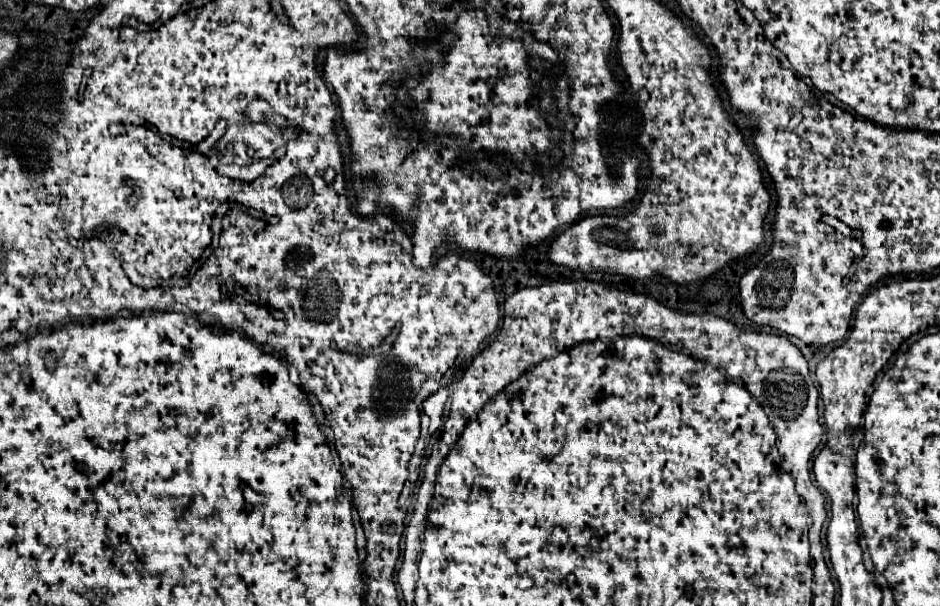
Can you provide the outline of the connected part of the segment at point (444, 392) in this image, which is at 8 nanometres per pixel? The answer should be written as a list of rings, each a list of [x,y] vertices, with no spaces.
[[[450,381],[439,388],[439,390],[429,396],[422,404],[423,412],[430,417],[430,431],[437,431],[443,426],[443,411],[450,396],[450,389],[448,387]]]

